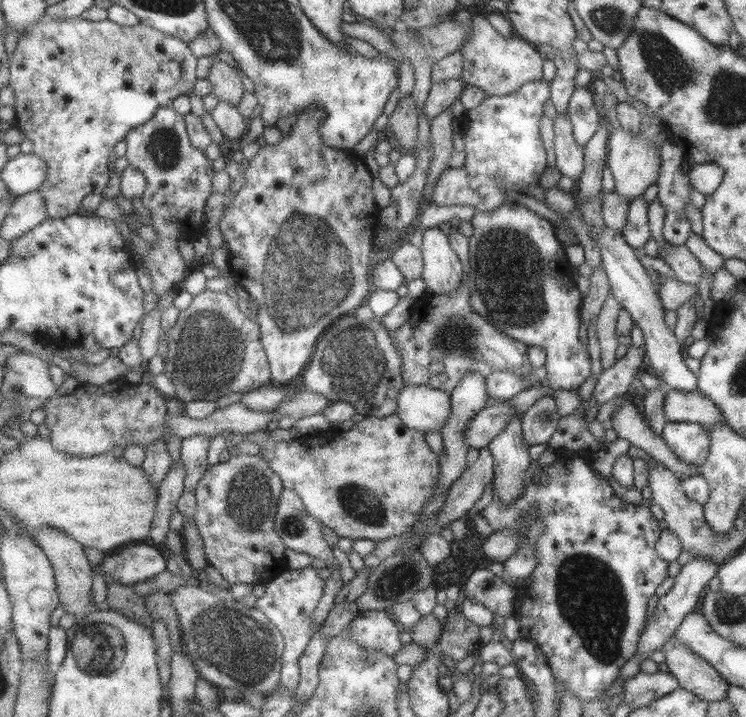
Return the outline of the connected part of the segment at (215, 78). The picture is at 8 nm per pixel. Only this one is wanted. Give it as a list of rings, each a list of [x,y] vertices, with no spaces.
[[[212,55],[214,65],[209,78],[213,83],[213,93],[219,98],[219,102],[238,105],[247,92],[243,77],[234,66],[224,60],[218,60],[217,55]]]

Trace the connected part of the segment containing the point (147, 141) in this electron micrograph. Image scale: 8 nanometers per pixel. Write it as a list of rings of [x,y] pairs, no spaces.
[[[172,106],[159,109],[149,122],[131,130],[126,136],[127,158],[130,166],[138,169],[147,178],[147,189],[142,203],[151,210],[150,225],[157,233],[149,254],[137,261],[145,265],[153,280],[152,293],[158,298],[167,296],[177,284],[182,283],[192,271],[179,250],[179,240],[195,241],[201,234],[205,235],[203,225],[207,202],[212,196],[213,162],[205,156],[204,151],[192,145],[186,115],[179,114]]]

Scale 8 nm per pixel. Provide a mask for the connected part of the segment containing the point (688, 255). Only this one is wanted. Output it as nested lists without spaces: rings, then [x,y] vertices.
[[[666,243],[657,255],[671,270],[675,281],[697,284],[700,279],[701,265],[687,247]]]

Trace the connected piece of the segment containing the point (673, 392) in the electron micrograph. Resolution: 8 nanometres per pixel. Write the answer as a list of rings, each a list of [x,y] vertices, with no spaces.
[[[669,389],[663,410],[669,422],[694,422],[703,426],[726,424],[723,413],[699,391]]]

